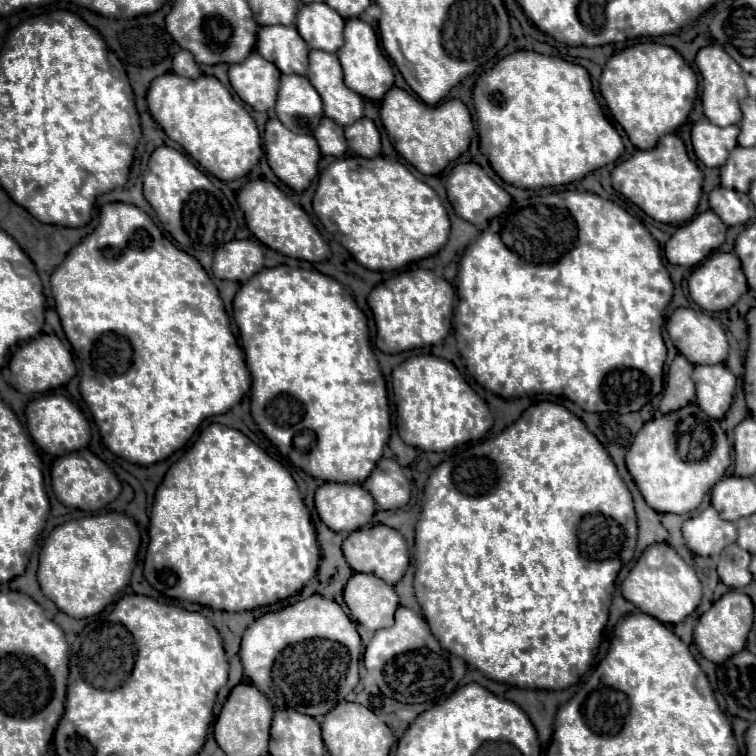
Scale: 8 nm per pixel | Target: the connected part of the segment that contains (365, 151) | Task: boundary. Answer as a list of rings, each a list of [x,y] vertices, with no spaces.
[[[360,118],[352,126],[346,126],[344,132],[346,132],[348,148],[352,154],[364,156],[364,158],[372,158],[380,154],[380,148],[382,148],[380,132],[370,118]]]

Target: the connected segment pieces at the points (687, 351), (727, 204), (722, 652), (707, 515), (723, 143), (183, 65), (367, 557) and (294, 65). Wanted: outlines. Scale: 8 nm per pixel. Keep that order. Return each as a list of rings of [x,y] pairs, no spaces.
[[[676,308],[666,330],[678,352],[692,364],[722,364],[726,360],[728,338],[720,320],[694,308]]]
[[[718,186],[708,196],[710,208],[724,220],[728,226],[744,224],[754,216],[754,204],[748,198],[748,194],[728,190],[724,186]]]
[[[732,590],[732,592],[724,594],[720,600],[716,600],[712,604],[712,608],[700,616],[700,620],[694,628],[694,644],[698,646],[698,650],[702,652],[702,656],[706,660],[722,664],[736,652],[744,650],[746,636],[752,628],[752,622],[754,622],[754,606],[752,606],[750,596]]]
[[[710,506],[698,516],[684,522],[682,534],[686,546],[696,556],[716,556],[728,544],[736,542],[736,524],[722,520],[718,512]]]
[[[700,118],[692,126],[692,146],[698,160],[708,168],[718,168],[728,160],[732,148],[736,148],[738,126],[716,126],[708,118]]]
[[[180,50],[176,56],[174,56],[174,72],[180,74],[180,76],[186,76],[186,78],[198,78],[202,74],[200,66],[196,64],[196,60],[192,60],[192,54],[190,52],[184,52]]]
[[[374,524],[370,528],[360,528],[360,530],[352,532],[344,540],[344,556],[354,572],[376,574],[378,578],[382,578],[388,584],[396,584],[404,576],[404,572],[408,570],[408,564],[410,564],[408,546],[406,546],[404,536],[398,530],[384,526],[384,524]]]
[[[262,26],[258,30],[256,50],[272,60],[282,74],[306,74],[308,46],[294,26]]]

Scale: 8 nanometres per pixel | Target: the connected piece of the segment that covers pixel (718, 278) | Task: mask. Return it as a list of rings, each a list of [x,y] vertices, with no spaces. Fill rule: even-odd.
[[[712,252],[712,256],[708,256],[708,260],[704,260],[704,264],[698,264],[694,268],[694,272],[688,278],[688,290],[692,300],[702,308],[702,310],[710,310],[710,312],[720,312],[730,308],[746,290],[746,276],[740,268],[740,258],[732,252]]]

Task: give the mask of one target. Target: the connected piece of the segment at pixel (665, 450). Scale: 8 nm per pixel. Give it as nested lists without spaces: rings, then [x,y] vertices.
[[[688,404],[672,414],[662,414],[646,422],[626,454],[626,466],[650,508],[654,508],[656,512],[688,514],[700,506],[704,494],[724,476],[726,468],[730,466],[730,444],[716,420],[704,416],[704,412],[700,412],[696,404]]]

